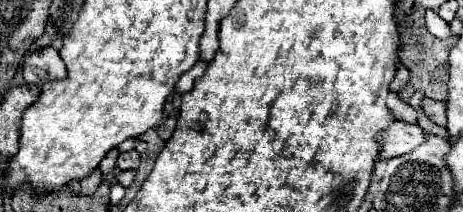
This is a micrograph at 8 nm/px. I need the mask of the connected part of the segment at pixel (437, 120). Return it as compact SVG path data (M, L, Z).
M424 98L422 100L422 112L438 126L444 126L444 102L436 102L436 100L430 100L430 98Z

